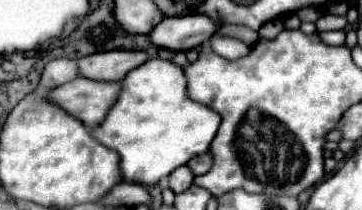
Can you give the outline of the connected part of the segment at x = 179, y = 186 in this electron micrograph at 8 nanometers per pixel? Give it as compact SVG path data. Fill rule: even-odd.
M179 167L179 169L175 169L169 177L167 177L167 185L175 191L175 193L183 193L187 187L191 187L193 185L193 173L191 173L191 169L189 167Z

